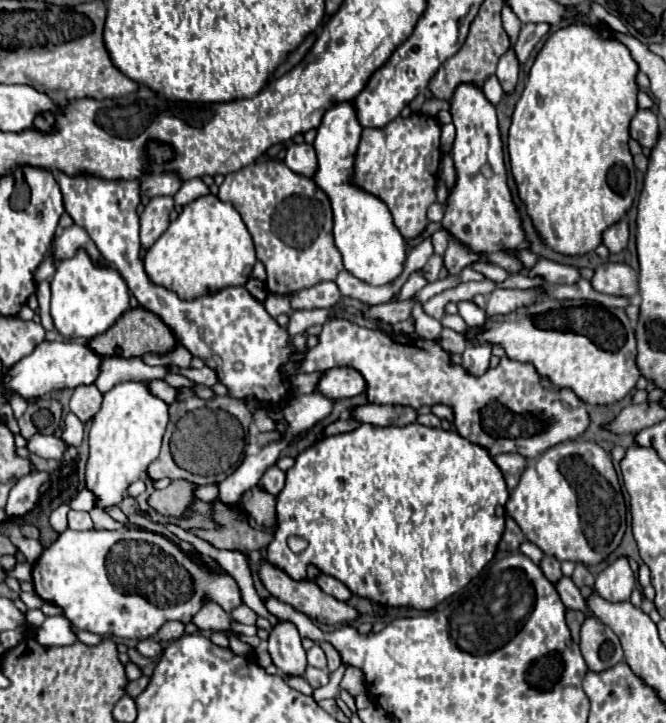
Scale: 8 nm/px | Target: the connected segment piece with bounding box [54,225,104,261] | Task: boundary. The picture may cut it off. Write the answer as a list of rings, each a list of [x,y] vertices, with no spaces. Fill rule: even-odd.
[[[78,225],[64,229],[62,235],[54,239],[54,255],[56,255],[58,261],[72,257],[78,249],[84,249],[88,255],[94,255],[94,259],[104,261],[102,255],[98,253],[98,249],[94,247],[94,241],[90,239],[90,235]]]

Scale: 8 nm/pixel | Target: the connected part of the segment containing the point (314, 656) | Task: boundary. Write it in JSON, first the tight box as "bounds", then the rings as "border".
{"bounds":[308,645,326,669],"border":[[[314,645],[308,651],[308,665],[318,667],[318,669],[326,669],[326,655],[324,655],[324,651],[318,645]]]}

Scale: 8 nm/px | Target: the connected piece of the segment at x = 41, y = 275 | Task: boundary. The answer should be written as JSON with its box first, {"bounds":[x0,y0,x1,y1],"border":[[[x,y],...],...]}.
{"bounds":[34,253,56,282],"border":[[[49,253],[44,261],[39,265],[38,269],[34,273],[37,282],[44,280],[51,280],[56,271],[56,264],[54,262],[53,256]]]}

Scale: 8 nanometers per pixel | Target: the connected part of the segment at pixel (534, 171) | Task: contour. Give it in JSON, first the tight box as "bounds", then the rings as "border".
{"bounds":[508,23,640,255],"border":[[[570,23],[562,29],[558,29],[556,33],[552,33],[544,47],[540,49],[540,53],[536,55],[536,61],[530,69],[528,75],[528,83],[524,87],[524,93],[520,97],[520,101],[514,107],[512,113],[512,125],[510,125],[510,137],[508,137],[508,151],[510,151],[510,165],[512,165],[512,175],[518,183],[518,193],[520,199],[526,203],[528,215],[532,217],[536,229],[540,231],[542,239],[548,243],[548,247],[552,247],[554,251],[560,251],[564,255],[584,255],[592,249],[596,249],[602,243],[602,231],[608,229],[612,223],[620,221],[626,211],[630,209],[634,197],[636,197],[636,175],[634,175],[634,163],[632,163],[632,155],[628,149],[628,125],[632,121],[632,117],[638,111],[638,85],[636,85],[636,75],[638,75],[640,67],[638,63],[632,59],[628,47],[624,43],[620,43],[614,37],[614,31],[606,25],[588,25],[588,23]]]}

